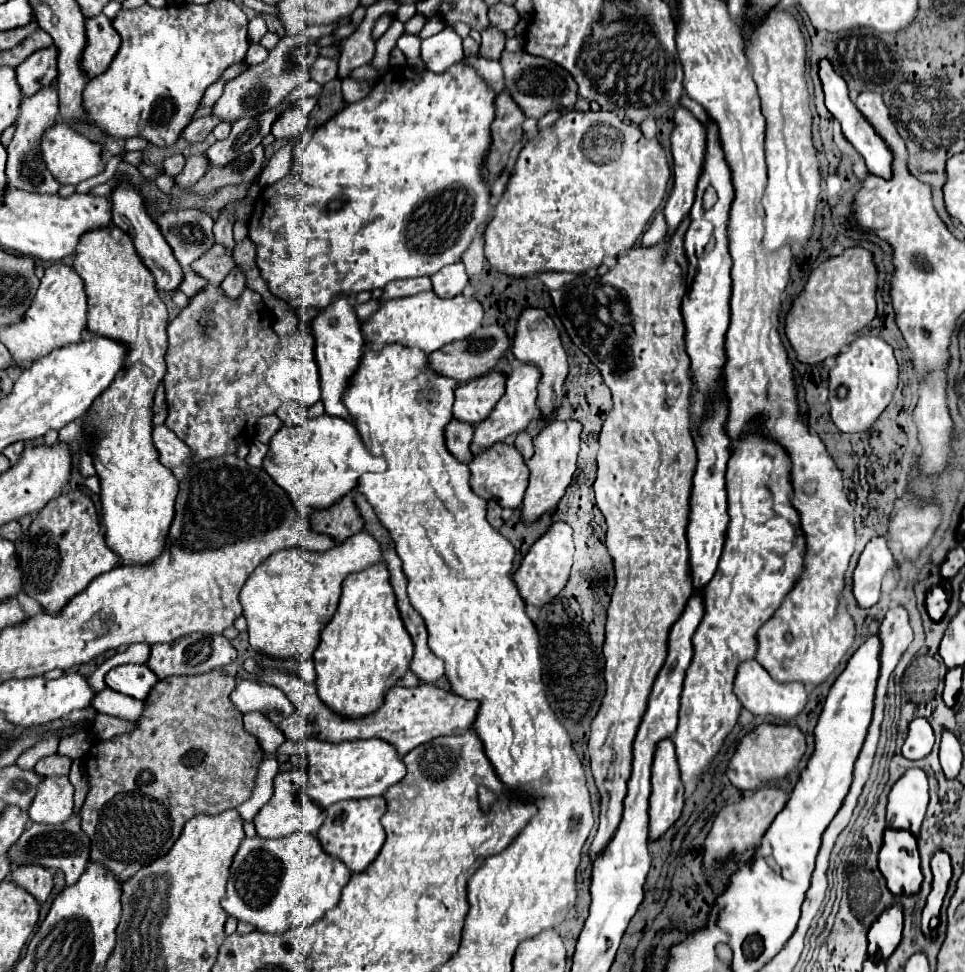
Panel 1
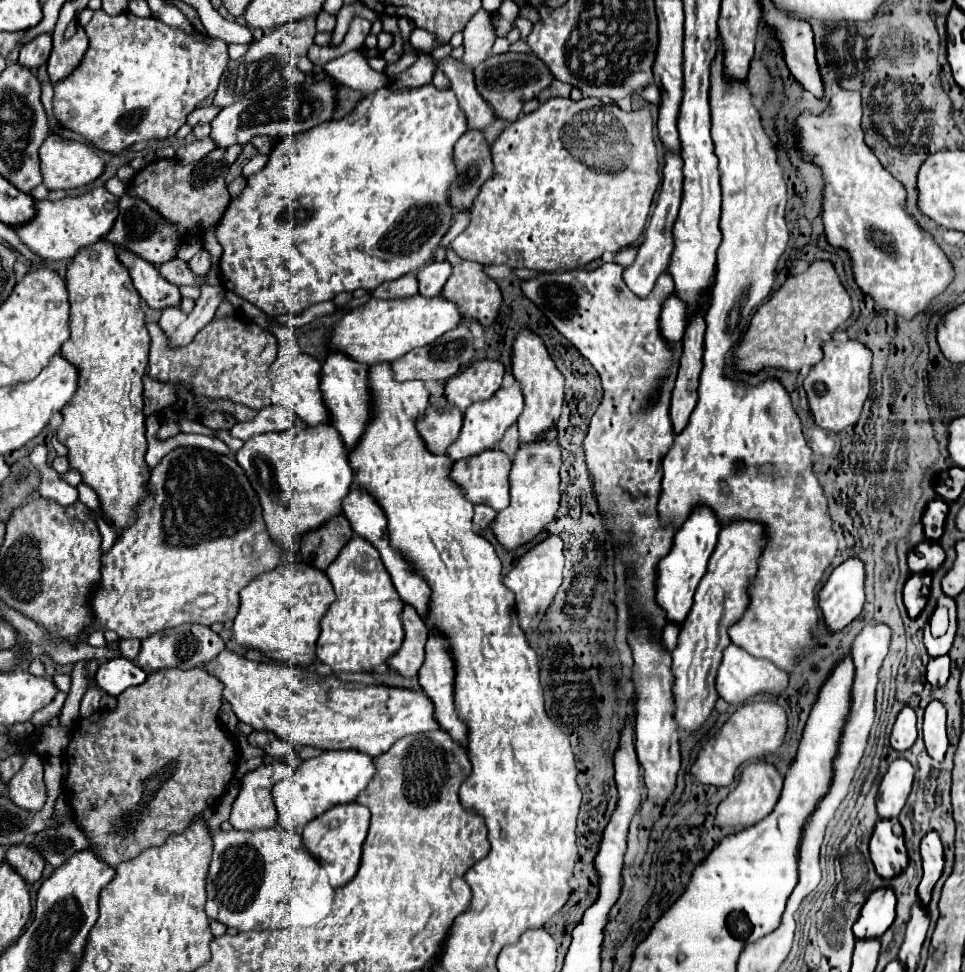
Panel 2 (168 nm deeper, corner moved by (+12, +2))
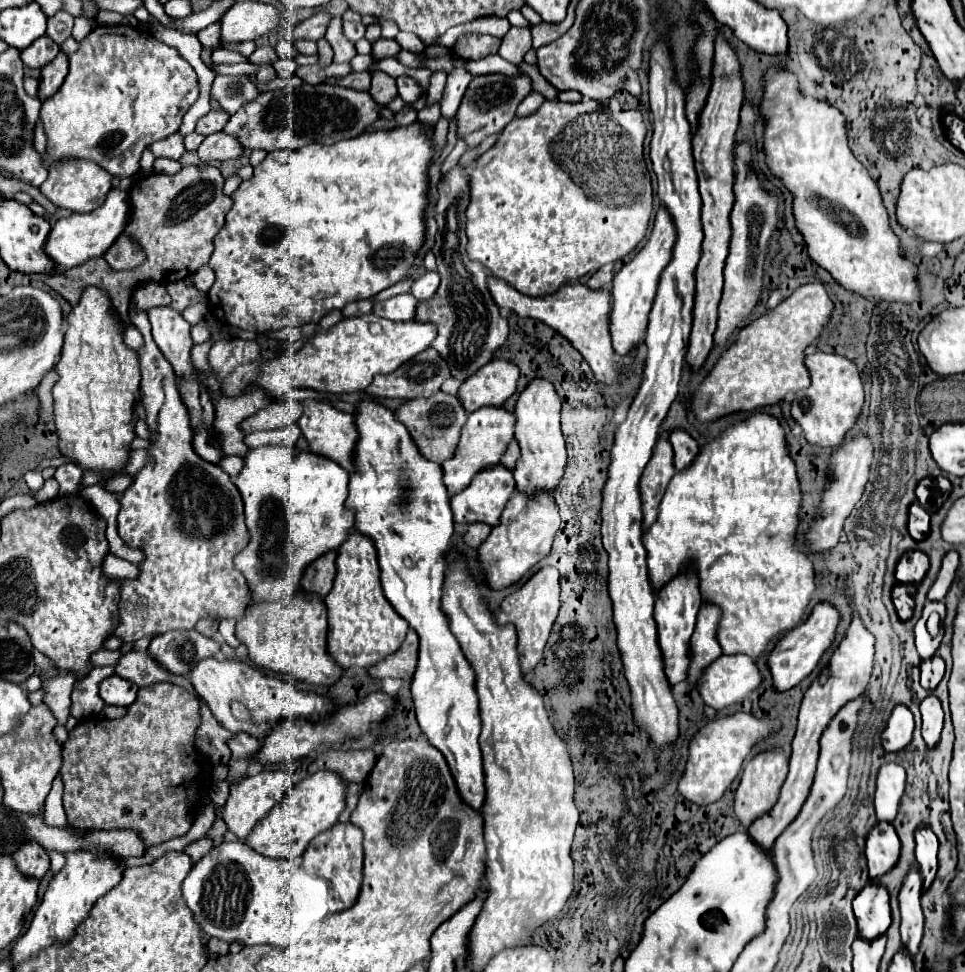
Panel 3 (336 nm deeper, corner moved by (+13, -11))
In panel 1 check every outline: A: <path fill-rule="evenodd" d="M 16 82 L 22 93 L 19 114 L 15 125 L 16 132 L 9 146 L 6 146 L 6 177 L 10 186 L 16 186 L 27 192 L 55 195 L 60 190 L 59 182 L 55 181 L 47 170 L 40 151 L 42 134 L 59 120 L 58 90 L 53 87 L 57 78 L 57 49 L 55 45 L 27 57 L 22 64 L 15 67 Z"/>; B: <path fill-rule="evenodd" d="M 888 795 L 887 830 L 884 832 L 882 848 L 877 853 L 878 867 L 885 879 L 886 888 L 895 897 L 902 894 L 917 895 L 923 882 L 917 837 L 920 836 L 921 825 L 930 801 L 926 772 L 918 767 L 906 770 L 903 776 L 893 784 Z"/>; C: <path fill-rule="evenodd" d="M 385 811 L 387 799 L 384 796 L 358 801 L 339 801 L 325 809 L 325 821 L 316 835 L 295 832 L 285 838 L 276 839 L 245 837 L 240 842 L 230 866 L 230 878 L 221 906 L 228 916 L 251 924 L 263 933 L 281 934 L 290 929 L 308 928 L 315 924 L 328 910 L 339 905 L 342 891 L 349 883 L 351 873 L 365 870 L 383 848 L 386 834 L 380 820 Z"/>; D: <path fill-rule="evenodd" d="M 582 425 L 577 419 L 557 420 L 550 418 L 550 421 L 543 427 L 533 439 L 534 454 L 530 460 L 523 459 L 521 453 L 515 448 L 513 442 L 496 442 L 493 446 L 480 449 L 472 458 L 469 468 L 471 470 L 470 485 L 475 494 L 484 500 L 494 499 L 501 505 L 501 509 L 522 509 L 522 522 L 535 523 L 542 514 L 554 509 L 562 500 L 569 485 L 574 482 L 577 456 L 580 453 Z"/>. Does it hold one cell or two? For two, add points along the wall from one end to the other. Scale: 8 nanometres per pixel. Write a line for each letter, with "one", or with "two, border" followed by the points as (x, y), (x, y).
A: two, border (52, 86), (39, 89), (34, 94), (22, 97)
B: two, border (887, 829), (889, 827), (906, 829), (916, 837)
C: two, border (316, 835), (320, 845), (326, 851), (338, 857), (351, 872)
D: two, border (526, 460), (525, 464), (529, 475), (521, 507)

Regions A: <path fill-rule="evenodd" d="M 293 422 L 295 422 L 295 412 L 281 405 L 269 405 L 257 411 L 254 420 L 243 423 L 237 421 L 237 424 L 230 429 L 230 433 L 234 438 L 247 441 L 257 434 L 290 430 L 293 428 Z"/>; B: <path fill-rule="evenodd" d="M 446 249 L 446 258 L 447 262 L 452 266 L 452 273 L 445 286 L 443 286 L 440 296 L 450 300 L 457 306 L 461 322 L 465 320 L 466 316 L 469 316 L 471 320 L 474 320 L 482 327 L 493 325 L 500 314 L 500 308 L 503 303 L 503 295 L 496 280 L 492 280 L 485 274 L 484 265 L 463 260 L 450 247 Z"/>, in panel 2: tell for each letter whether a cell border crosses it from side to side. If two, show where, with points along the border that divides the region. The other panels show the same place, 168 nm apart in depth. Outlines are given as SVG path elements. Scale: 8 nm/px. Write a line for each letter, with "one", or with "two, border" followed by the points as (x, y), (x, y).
A: one
B: one

